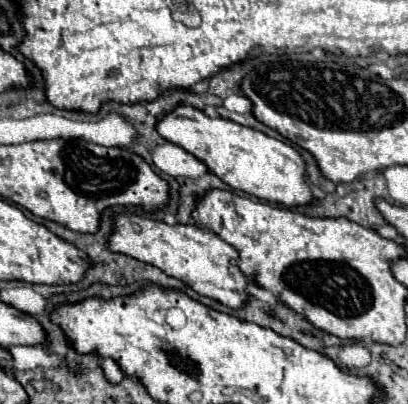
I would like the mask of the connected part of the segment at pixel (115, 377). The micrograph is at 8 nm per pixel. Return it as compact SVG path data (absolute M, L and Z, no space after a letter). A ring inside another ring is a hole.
M103 358L101 360L101 368L103 368L103 374L105 374L105 378L111 382L111 384L119 384L121 380L123 380L123 372L121 372L121 368L115 364L115 360L111 360L111 358Z

